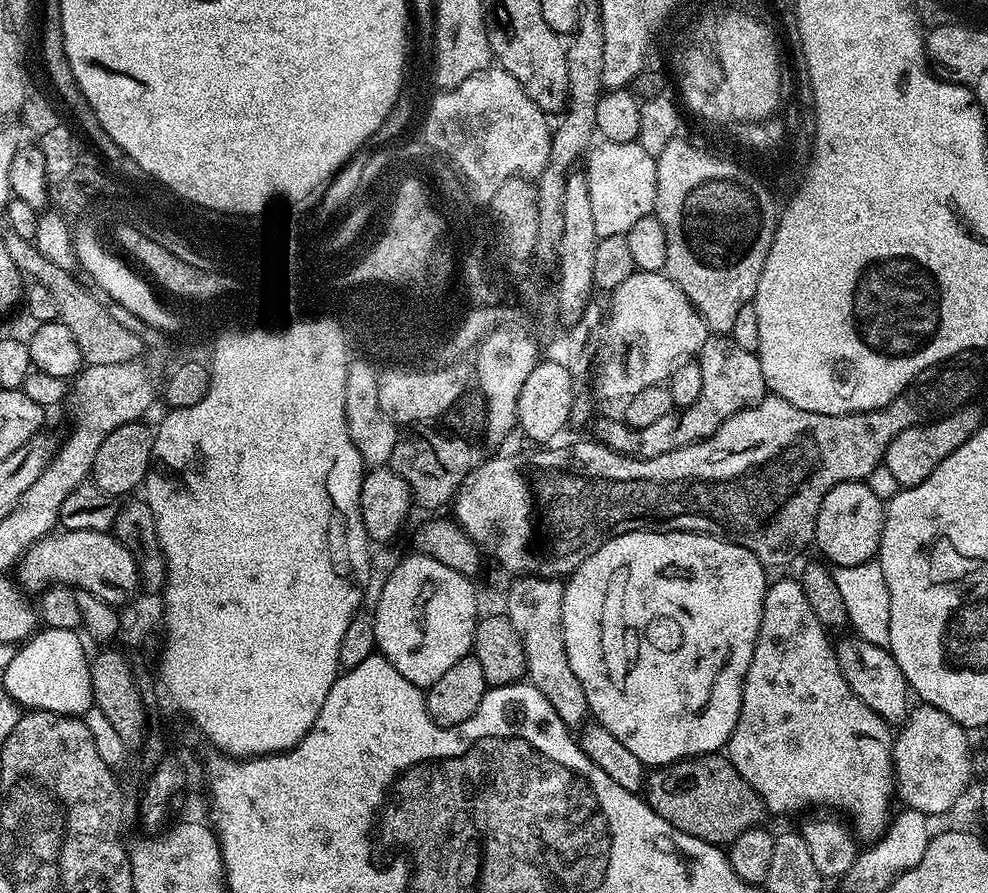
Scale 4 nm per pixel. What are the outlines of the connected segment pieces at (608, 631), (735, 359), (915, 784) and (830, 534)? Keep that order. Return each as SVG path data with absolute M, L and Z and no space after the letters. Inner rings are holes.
M627 532L593 547L586 562L578 565L564 584L562 626L570 670L574 670L574 678L578 678L578 682L582 682L582 690L586 690L588 710L595 723L610 730L610 734L614 734L614 738L618 738L618 742L622 742L622 746L626 746L626 750L630 750L630 754L634 754L634 758L646 766L667 766L681 760L719 753L727 745L738 722L746 670L754 654L762 622L764 596L768 593L770 583L767 574L764 563L754 558L750 550L732 544L729 540L721 540L718 536L706 536L702 532Z
M709 335L700 351L698 363L702 370L702 391L698 393L698 402L694 402L694 406L673 411L671 416L641 428L632 428L620 418L600 420L596 424L595 439L623 456L649 460L658 454L666 454L670 450L710 439L718 426L722 426L722 422L742 410L753 408L764 400L768 392L759 355L750 350L742 350L742 346L738 346L731 335Z
M925 703L919 707L909 711L908 719L899 729L892 745L894 788L904 799L904 808L913 808L925 816L942 814L954 805L972 780L969 733L961 724L954 722L950 714L942 714L942 710Z
M863 480L842 482L822 498L822 506L816 519L815 547L820 547L823 559L829 565L858 566L873 559L880 550L880 535L884 529L885 501L878 498Z

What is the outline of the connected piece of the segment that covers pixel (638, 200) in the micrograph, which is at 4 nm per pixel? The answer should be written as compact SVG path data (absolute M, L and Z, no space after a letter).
M635 140L630 142L600 142L587 153L588 168L586 175L589 184L591 213L594 227L599 237L625 236L638 222L638 218L653 215L656 210L656 191L658 190L658 174L656 173L656 157L646 154L646 150Z

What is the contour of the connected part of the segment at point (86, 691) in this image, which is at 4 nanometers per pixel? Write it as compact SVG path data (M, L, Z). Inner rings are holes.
M25 643L12 653L12 661L2 670L4 676L3 691L12 697L17 705L28 710L56 712L60 716L79 717L80 712L93 707L92 683L90 682L90 660L84 657L84 648L76 644L72 648L72 676L68 673L68 664L64 661L64 652L52 644Z

